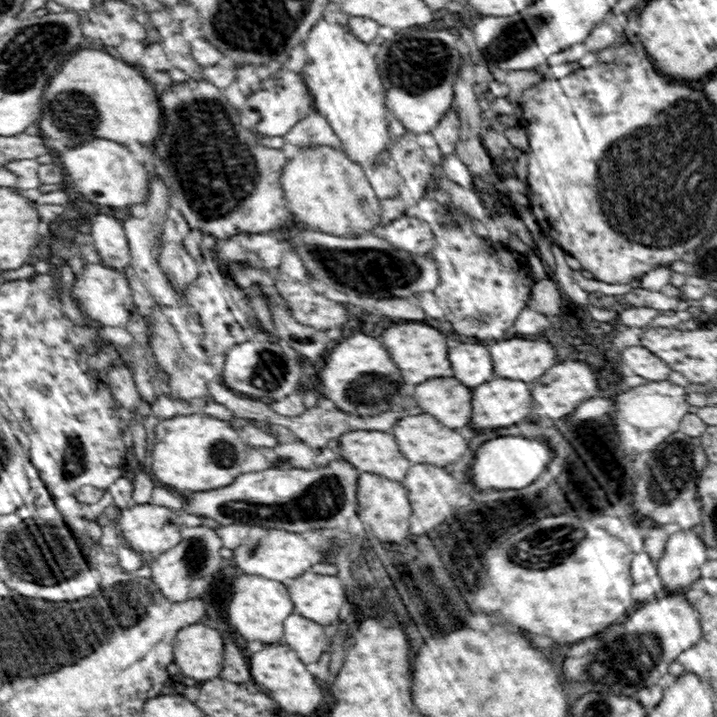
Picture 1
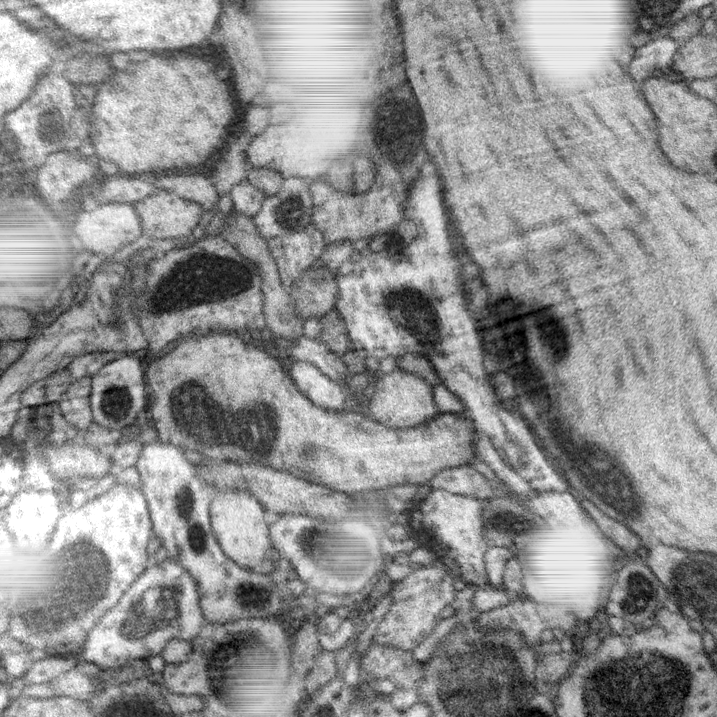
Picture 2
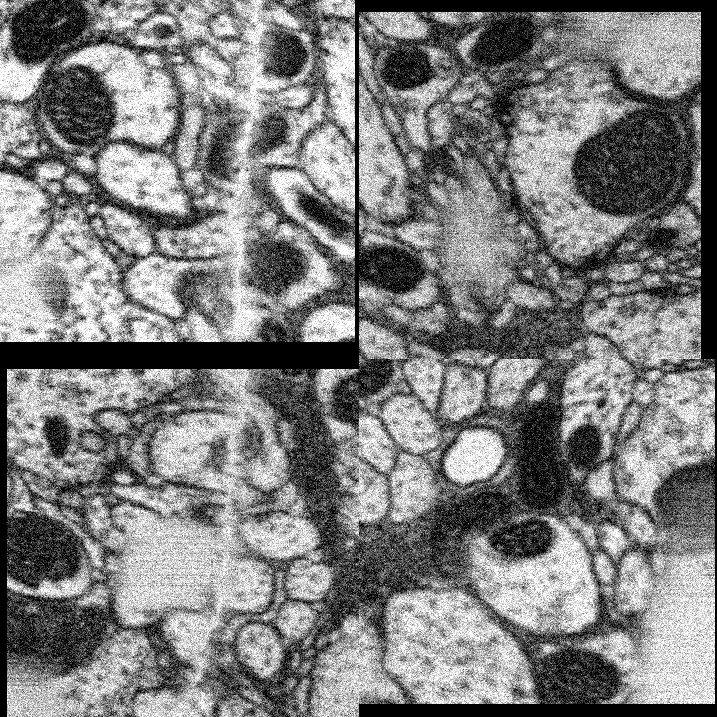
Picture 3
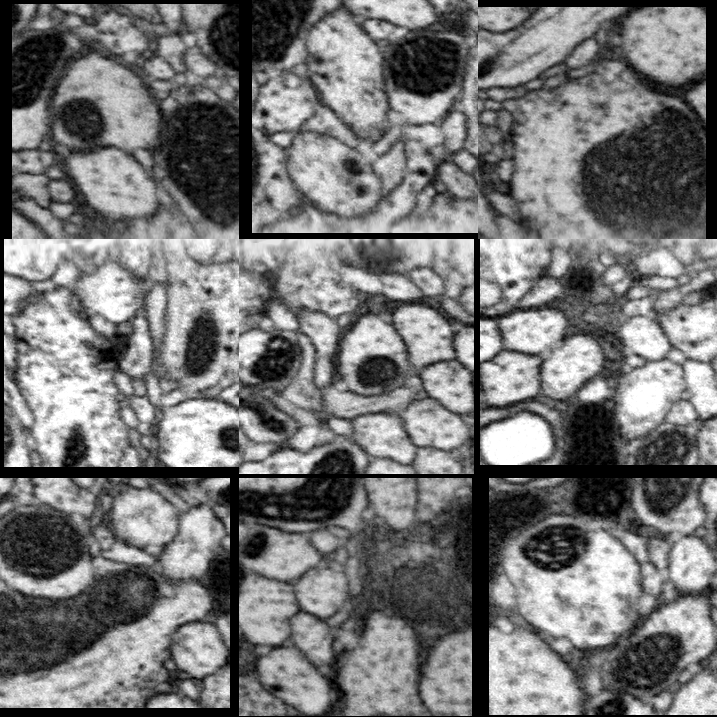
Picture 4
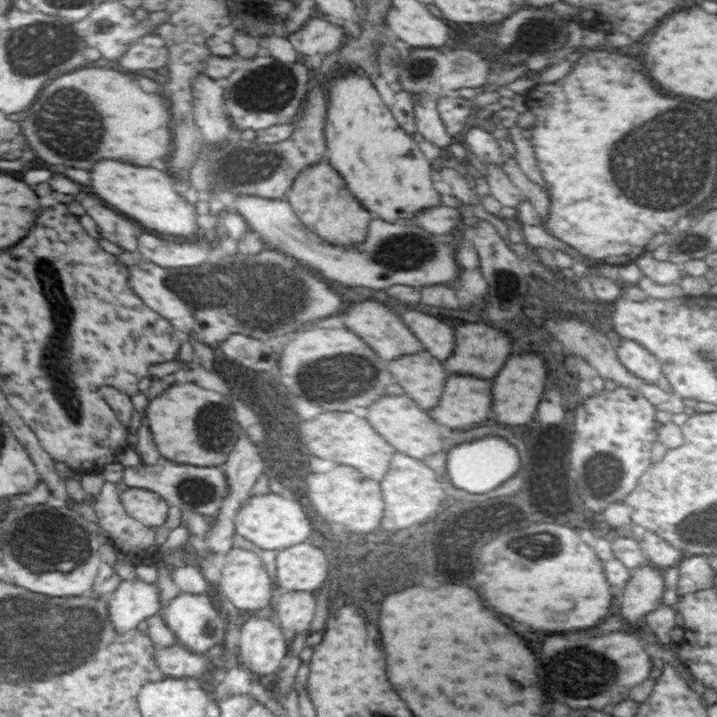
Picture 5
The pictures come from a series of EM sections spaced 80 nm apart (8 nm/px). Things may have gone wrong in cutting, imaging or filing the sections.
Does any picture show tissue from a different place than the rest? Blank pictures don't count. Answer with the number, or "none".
2

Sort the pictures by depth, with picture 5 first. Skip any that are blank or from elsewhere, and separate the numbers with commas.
5, 3, 1, 4

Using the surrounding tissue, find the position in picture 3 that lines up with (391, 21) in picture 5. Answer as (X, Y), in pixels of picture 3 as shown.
(379, 18)

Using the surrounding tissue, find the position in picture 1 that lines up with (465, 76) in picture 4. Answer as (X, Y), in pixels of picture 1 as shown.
(454, 76)

